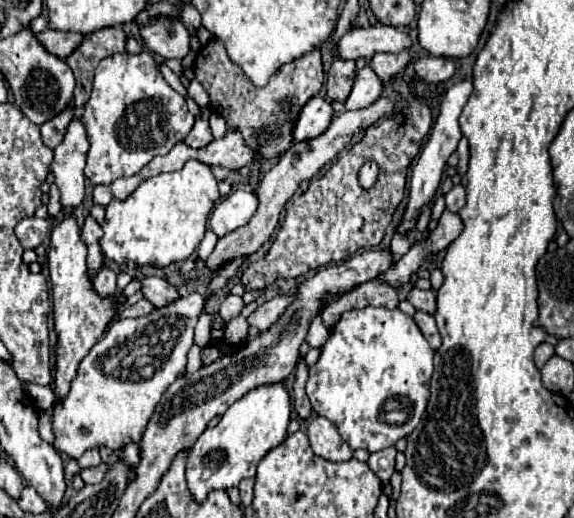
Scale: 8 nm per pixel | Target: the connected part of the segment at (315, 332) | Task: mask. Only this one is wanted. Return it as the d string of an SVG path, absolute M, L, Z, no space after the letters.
M320 315L312 321L310 325L310 331L308 331L308 337L306 337L306 343L310 343L310 347L322 347L324 341L328 339L328 329L324 327Z

